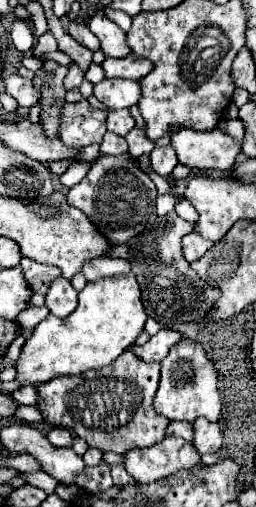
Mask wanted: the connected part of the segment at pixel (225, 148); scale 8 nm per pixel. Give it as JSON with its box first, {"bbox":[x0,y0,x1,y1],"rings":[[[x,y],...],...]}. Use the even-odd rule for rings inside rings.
{"bbox":[170,129,240,171],"rings":[[[178,129],[170,141],[178,161],[190,169],[220,169],[226,171],[234,165],[240,153],[240,143],[220,129],[192,131]]]}

